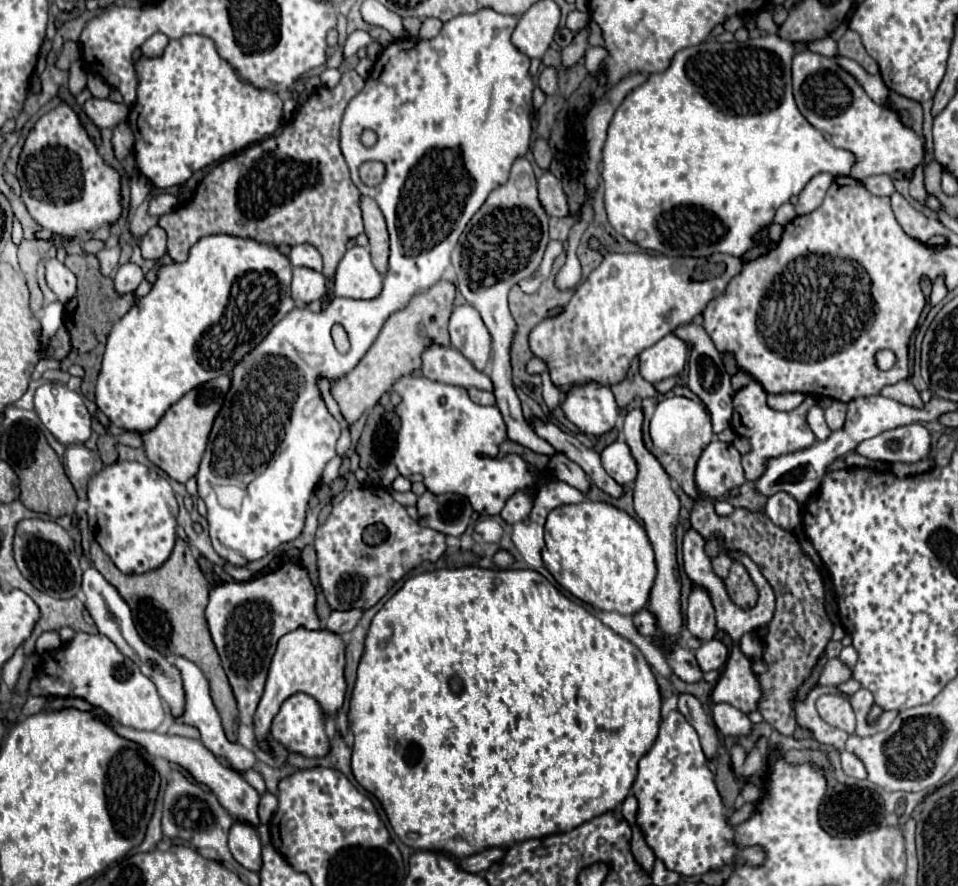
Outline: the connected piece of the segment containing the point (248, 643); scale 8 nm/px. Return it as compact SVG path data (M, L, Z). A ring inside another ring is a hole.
M285 561L275 571L255 575L249 581L215 585L209 591L205 617L237 699L239 721L253 725L253 715L265 687L267 667L271 663L279 637L297 627L321 627L315 611L315 587L309 579L309 573L299 561Z

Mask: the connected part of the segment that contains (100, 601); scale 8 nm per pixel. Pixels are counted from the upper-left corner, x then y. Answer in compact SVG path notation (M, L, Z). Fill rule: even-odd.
M81 557L81 561L85 563L83 583L81 583L81 589L83 589L83 595L85 595L85 609L91 615L95 627L99 629L101 635L105 635L107 639L111 639L125 657L129 657L129 659L133 659L133 663L137 663L137 667L141 669L141 673L155 683L161 699L171 709L169 711L171 717L173 719L179 719L181 717L181 711L185 709L185 691L183 691L183 683L181 683L181 673L177 671L177 667L165 655L161 655L161 651L153 649L151 645L147 645L137 635L131 609L125 603L125 599L121 599L121 595L117 593L117 589L93 567L93 563L87 563L83 557Z

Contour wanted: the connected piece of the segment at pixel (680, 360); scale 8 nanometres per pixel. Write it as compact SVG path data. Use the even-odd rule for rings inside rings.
M669 333L653 347L641 351L639 373L649 383L657 383L661 379L673 377L683 371L685 355L687 355L687 345L681 339L677 339L673 333Z

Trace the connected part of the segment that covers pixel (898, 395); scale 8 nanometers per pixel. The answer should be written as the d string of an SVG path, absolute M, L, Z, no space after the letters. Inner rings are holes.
M903 379L901 383L895 383L893 387L885 387L881 393L885 397L889 397L889 399L895 399L895 401L905 403L905 405L911 405L911 407L923 407L923 401L921 401L919 393L911 385L909 379Z

